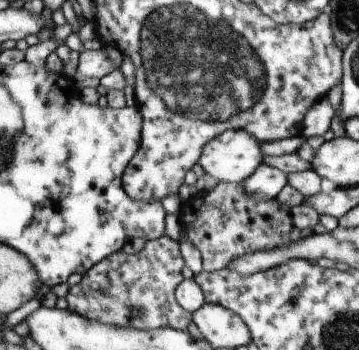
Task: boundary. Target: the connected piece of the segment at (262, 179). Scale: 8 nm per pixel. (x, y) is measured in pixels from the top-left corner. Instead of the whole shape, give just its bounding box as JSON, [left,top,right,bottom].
[246,164,289,202]

